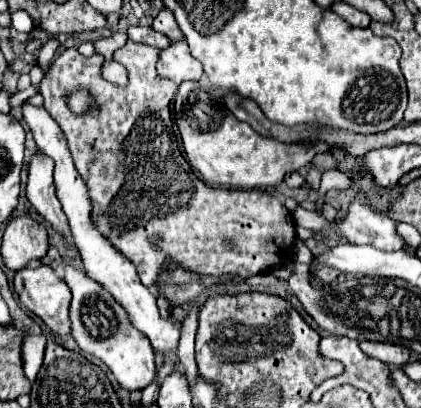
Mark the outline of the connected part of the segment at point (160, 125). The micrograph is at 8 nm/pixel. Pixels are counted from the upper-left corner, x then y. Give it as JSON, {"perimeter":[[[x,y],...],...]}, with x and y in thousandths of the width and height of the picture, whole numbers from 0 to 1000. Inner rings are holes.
{"perimeter":[[[304,98],[299,113],[271,127],[271,147],[304,172],[304,206],[276,211],[238,186],[238,167],[247,147],[242,132],[223,132],[204,142],[181,118],[157,118],[124,152],[124,162],[109,176],[109,191],[100,196],[95,225],[109,245],[105,265],[143,304],[143,314],[162,338],[162,358],[181,417],[190,422],[190,431],[200,436],[214,466],[214,485],[223,500],[223,534],[233,554],[261,583],[261,593],[318,642],[328,676],[347,706],[371,706],[380,686],[380,667],[404,662],[404,642],[394,642],[394,627],[409,632],[409,657],[437,652],[447,662],[466,662],[470,672],[504,672],[504,676],[575,672],[580,681],[641,667],[660,647],[684,642],[689,632],[684,608],[698,593],[694,525],[656,480],[637,475],[632,466],[504,461],[485,451],[442,402],[423,363],[423,338],[404,284],[404,245],[413,240],[423,211],[409,196],[390,196],[371,181],[375,132],[380,123],[366,113]],[[181,206],[219,221],[238,260],[233,275],[219,275],[209,284],[176,284],[162,270],[152,230],[162,230]],[[366,569],[390,578],[390,613],[380,618],[361,613],[352,598],[352,578]]]}

